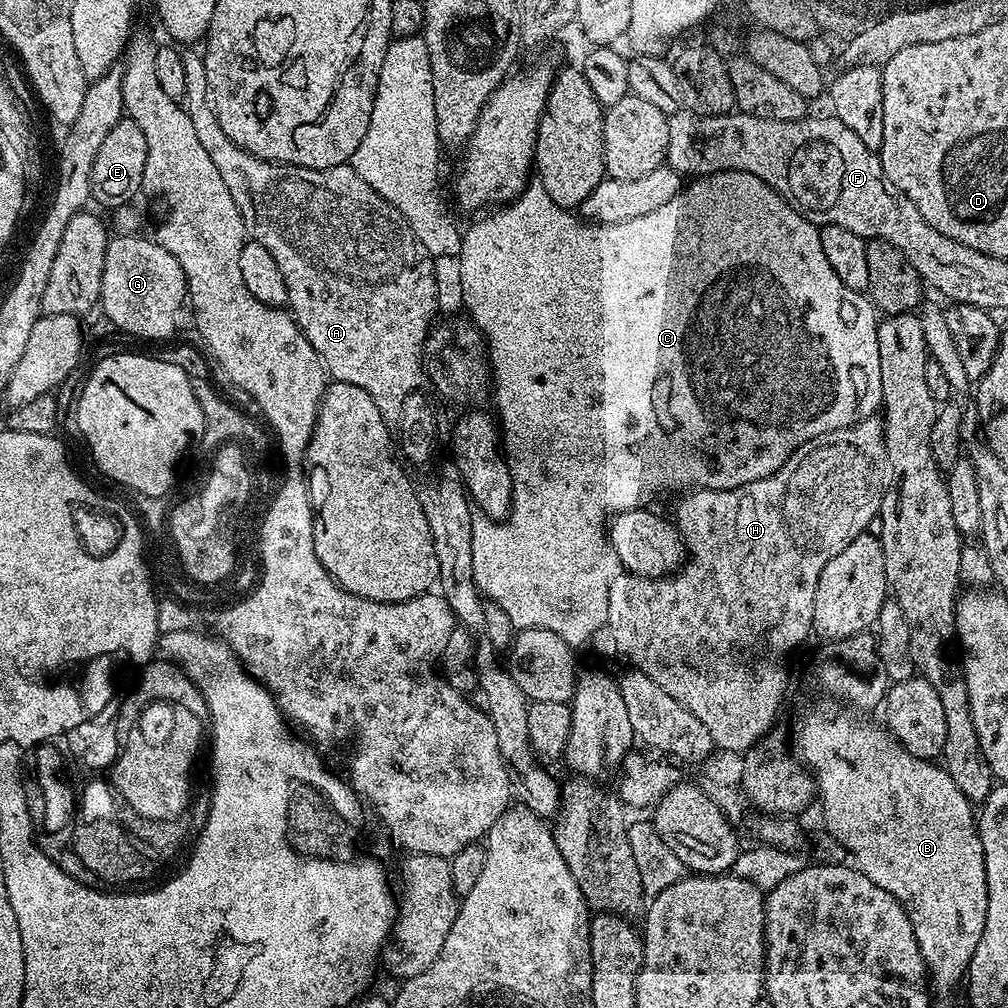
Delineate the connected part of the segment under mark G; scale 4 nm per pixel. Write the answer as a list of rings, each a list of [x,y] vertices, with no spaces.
[[[113,235],[106,246],[106,258],[102,270],[102,290],[99,307],[104,308],[104,316],[116,328],[129,332],[132,336],[141,336],[144,340],[164,340],[176,328],[176,315],[180,307],[185,307],[188,296],[188,280],[184,277],[182,266],[170,250],[162,250],[155,239],[133,235]]]

